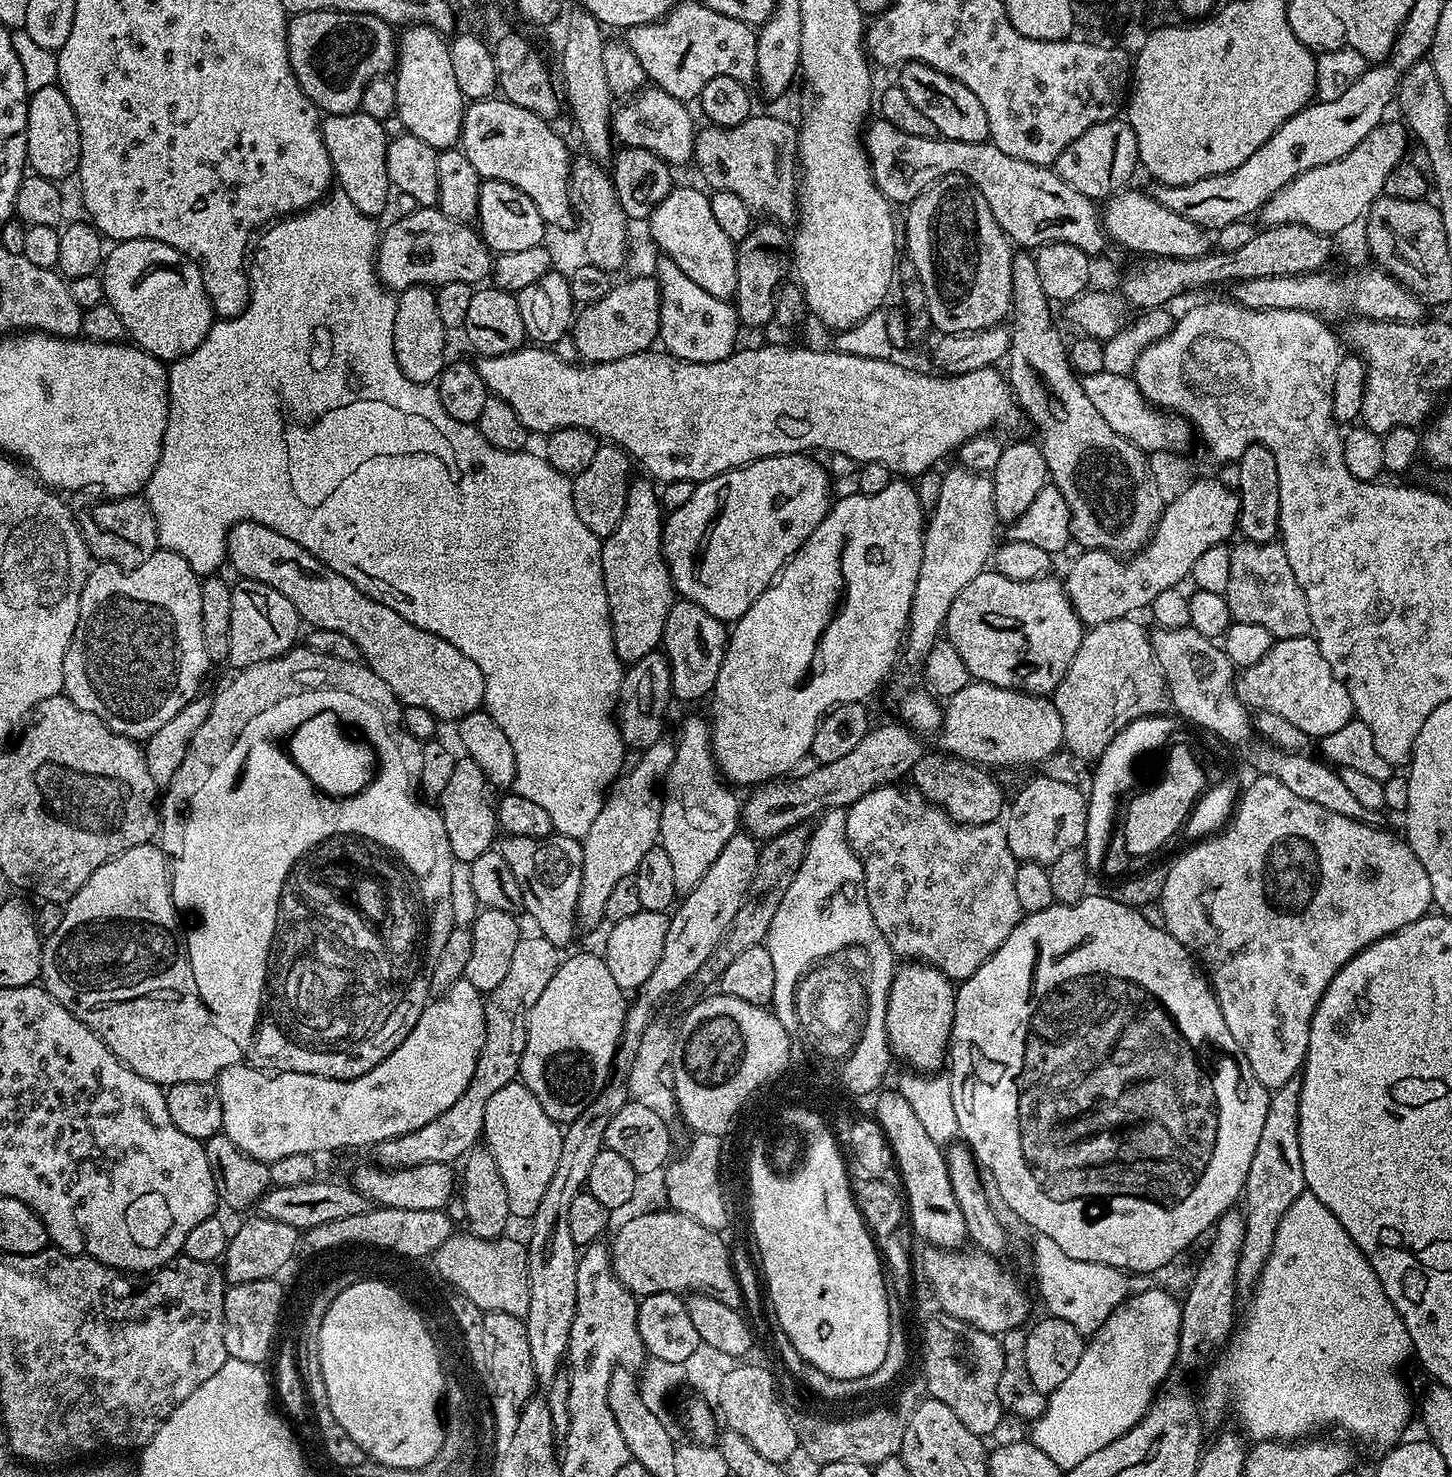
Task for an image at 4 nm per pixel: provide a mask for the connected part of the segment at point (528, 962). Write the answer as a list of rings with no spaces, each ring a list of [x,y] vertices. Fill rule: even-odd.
[[[539,934],[531,935],[521,935],[518,946],[514,946],[514,958],[510,958],[510,971],[506,973],[506,978],[502,978],[502,983],[487,993],[484,1001],[485,1044],[465,1092],[454,1102],[454,1106],[450,1106],[450,1110],[442,1110],[434,1122],[426,1122],[426,1126],[418,1126],[418,1130],[410,1130],[410,1134],[402,1134],[375,1145],[375,1159],[381,1165],[409,1168],[430,1162],[452,1164],[456,1159],[459,1161],[466,1157],[481,1143],[486,1102],[490,1102],[490,1094],[502,1090],[502,1086],[513,1083],[519,1077],[522,1050],[526,1050],[528,1015],[534,1002],[538,1002],[542,990],[546,990],[550,978],[554,978],[554,970],[558,970],[562,959],[561,949],[556,948],[554,942]]]

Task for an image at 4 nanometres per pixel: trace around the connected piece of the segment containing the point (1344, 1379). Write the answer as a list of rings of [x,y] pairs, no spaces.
[[[1305,1190],[1290,1206],[1278,1224],[1277,1234],[1274,1235],[1272,1253],[1270,1253],[1260,1280],[1257,1282],[1254,1295],[1248,1301],[1248,1309],[1244,1312],[1244,1321],[1239,1321],[1238,1327],[1232,1332],[1230,1339],[1223,1345],[1222,1351],[1215,1357],[1214,1363],[1207,1369],[1208,1381],[1204,1384],[1202,1404],[1205,1409],[1212,1412],[1224,1412],[1232,1404],[1232,1412],[1236,1415],[1238,1423],[1244,1427],[1243,1435],[1252,1436],[1253,1441],[1278,1440],[1281,1442],[1296,1442],[1301,1438],[1311,1437],[1319,1428],[1341,1428],[1349,1437],[1357,1436],[1368,1448],[1377,1448],[1377,1453],[1383,1454],[1389,1448],[1401,1443],[1405,1435],[1404,1427],[1408,1419],[1414,1416],[1414,1400],[1408,1393],[1408,1384],[1404,1381],[1404,1367],[1408,1359],[1413,1359],[1412,1339],[1406,1330],[1406,1322],[1394,1310],[1394,1302],[1386,1298],[1386,1290],[1382,1290],[1382,1282],[1378,1282],[1378,1274],[1370,1266],[1368,1259],[1358,1250],[1354,1238],[1346,1234],[1342,1222],[1314,1198],[1314,1194]]]

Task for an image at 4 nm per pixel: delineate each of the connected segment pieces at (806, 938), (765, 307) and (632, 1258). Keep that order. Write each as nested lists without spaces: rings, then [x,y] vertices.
[[[834,808],[825,811],[815,821],[805,857],[770,924],[766,947],[770,950],[770,959],[774,961],[772,1000],[780,1000],[780,1008],[784,1008],[783,1027],[792,1024],[791,1016],[788,1016],[788,1012],[791,1012],[790,975],[799,971],[802,962],[811,959],[811,956],[840,948],[849,941],[860,941],[872,951],[874,984],[870,992],[875,998],[875,1012],[886,1014],[888,991],[898,964],[870,914],[864,871],[860,857],[855,856],[848,844],[845,815],[845,809]]]
[[[760,222],[752,227],[750,234],[736,244],[738,286],[734,297],[736,315],[745,329],[763,329],[774,314],[776,294],[785,283],[790,272],[790,236],[784,233],[785,225],[780,222]]]
[[[663,1210],[664,1212],[644,1212],[641,1216],[632,1216],[616,1232],[616,1237],[610,1240],[612,1253],[612,1272],[632,1291],[632,1295],[643,1298],[650,1294],[675,1292],[677,1294],[692,1293],[709,1296],[718,1302],[726,1302],[726,1306],[740,1308],[740,1287],[732,1269],[732,1253],[729,1245],[724,1245],[724,1240],[719,1231],[702,1226],[694,1218],[681,1212]]]

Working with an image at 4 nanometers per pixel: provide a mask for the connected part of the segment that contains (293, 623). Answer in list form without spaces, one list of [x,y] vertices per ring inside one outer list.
[[[243,578],[232,584],[230,654],[227,663],[233,664],[233,669],[249,668],[267,660],[280,660],[292,651],[300,628],[302,629],[302,621],[298,610],[294,610],[294,602],[290,602],[286,594],[278,594],[274,586]]]

